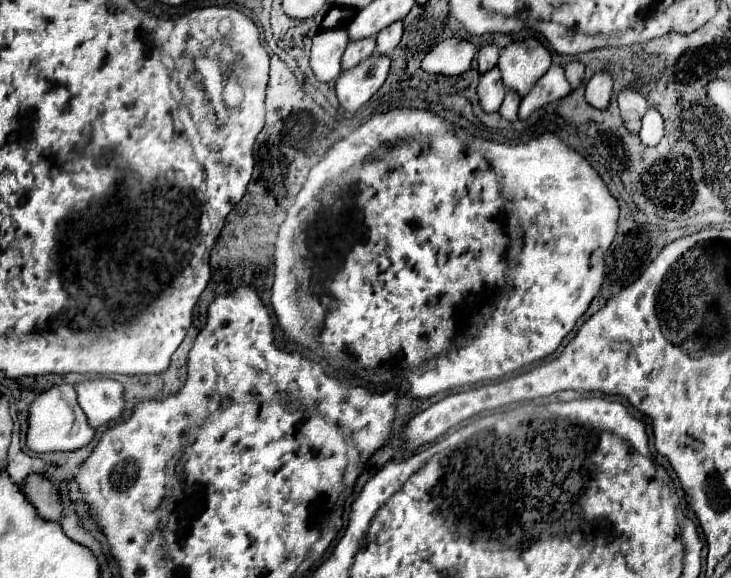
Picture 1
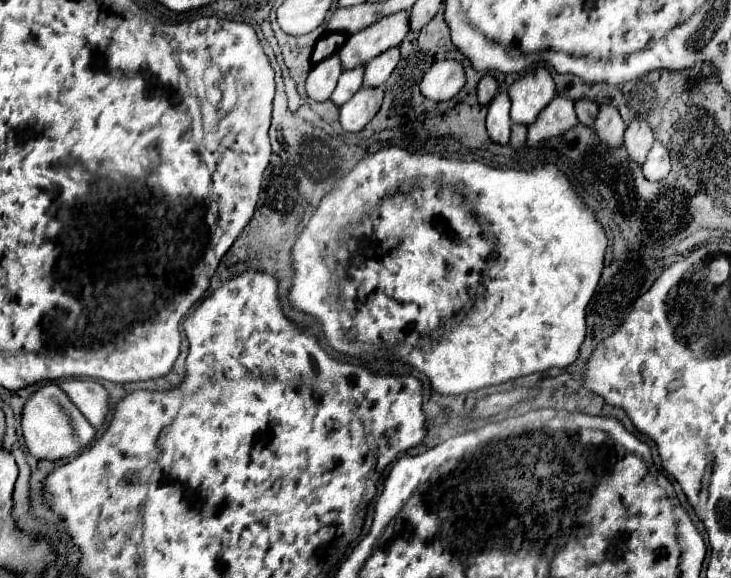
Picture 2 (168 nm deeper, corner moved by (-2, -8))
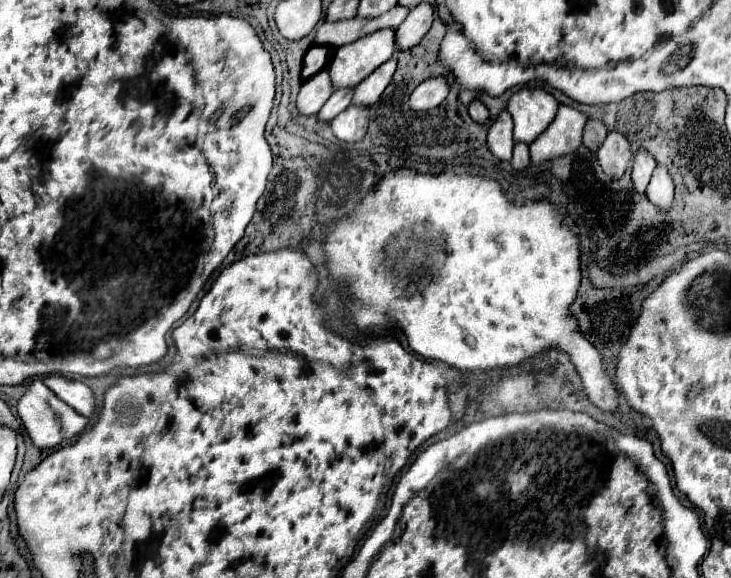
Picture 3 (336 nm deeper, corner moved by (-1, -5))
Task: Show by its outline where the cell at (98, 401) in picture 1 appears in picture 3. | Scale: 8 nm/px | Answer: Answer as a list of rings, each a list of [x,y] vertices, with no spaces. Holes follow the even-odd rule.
[[[48,375],[42,381],[48,389],[52,389],[56,393],[58,399],[68,403],[80,415],[90,417],[94,413],[94,393],[82,381],[74,381],[74,379],[62,377],[62,375]]]

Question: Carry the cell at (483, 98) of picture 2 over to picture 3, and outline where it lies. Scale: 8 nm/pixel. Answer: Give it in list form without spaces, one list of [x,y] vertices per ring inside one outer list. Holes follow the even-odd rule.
[[[478,99],[470,105],[470,117],[472,117],[478,125],[486,125],[486,123],[490,121],[490,113],[488,113],[488,109],[486,109],[484,103],[478,101]]]

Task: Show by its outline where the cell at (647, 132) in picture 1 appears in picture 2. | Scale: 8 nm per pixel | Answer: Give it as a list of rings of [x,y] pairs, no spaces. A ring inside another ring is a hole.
[[[655,140],[651,146],[651,154],[647,154],[647,162],[643,164],[643,174],[647,180],[663,180],[669,174],[669,154],[667,148]]]

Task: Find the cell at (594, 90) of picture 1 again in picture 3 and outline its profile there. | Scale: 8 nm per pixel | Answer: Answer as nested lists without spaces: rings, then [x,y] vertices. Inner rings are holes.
[[[610,131],[596,157],[598,157],[598,161],[600,161],[602,171],[604,171],[612,181],[618,181],[618,179],[624,175],[624,171],[628,169],[630,161],[632,161],[630,143],[626,141],[624,135],[620,135],[620,133],[616,133],[616,131]]]

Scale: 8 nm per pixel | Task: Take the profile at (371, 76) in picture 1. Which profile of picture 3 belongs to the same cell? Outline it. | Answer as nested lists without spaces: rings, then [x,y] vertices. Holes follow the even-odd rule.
[[[350,105],[330,121],[330,127],[334,137],[344,143],[362,141],[368,129],[368,109],[362,105]]]

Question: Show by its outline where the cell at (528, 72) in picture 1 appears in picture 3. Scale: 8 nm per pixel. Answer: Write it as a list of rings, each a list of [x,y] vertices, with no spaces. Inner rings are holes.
[[[540,87],[514,93],[508,101],[508,113],[514,119],[514,141],[526,145],[534,143],[534,139],[538,139],[538,135],[554,121],[556,111],[558,101]]]

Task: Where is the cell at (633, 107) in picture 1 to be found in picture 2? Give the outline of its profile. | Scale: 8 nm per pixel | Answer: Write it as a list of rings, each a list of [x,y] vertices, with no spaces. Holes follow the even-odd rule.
[[[641,118],[633,120],[627,130],[625,130],[625,146],[627,146],[627,152],[629,156],[641,166],[647,158],[647,152],[653,144],[653,130],[651,126],[647,126]]]

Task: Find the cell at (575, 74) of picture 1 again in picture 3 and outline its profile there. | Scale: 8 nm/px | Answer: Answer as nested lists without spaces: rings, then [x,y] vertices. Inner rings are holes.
[[[588,119],[586,129],[584,129],[584,145],[586,145],[586,149],[596,153],[598,147],[602,145],[602,139],[606,139],[606,135],[608,135],[608,129],[600,121]]]

